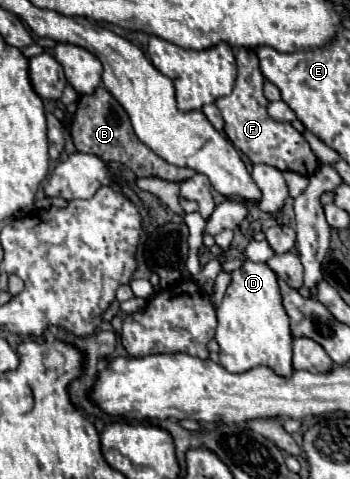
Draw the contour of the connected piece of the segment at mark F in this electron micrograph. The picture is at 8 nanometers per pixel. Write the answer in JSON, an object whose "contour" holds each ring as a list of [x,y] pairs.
{"contour":[[[236,47],[236,63],[238,63],[238,77],[234,89],[228,97],[216,101],[220,115],[224,119],[224,133],[232,141],[232,145],[252,163],[264,163],[276,167],[280,171],[296,171],[300,175],[312,175],[318,169],[318,159],[312,153],[308,141],[290,125],[274,121],[268,115],[268,101],[262,93],[264,75],[258,65],[258,55],[254,49]]]}

